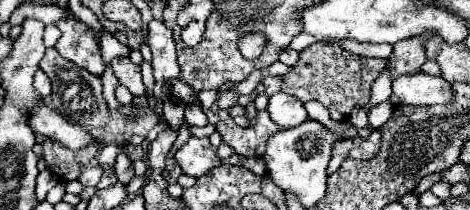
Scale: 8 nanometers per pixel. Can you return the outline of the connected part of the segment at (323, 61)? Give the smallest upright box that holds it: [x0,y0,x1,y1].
[283,43,385,121]

